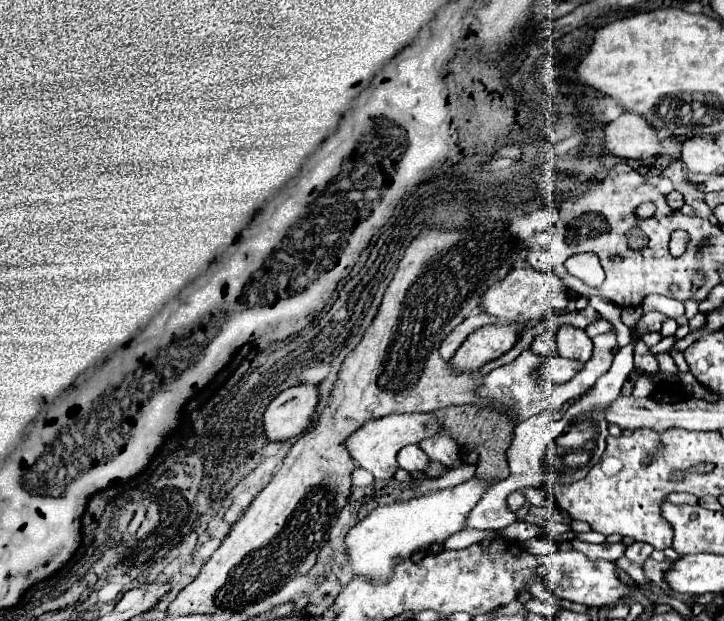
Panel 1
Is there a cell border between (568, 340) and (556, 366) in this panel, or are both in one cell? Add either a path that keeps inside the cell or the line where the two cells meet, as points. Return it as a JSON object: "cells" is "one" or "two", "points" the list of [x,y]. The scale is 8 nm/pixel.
{"cells":"two","points":[[558,356],[585,362]]}

